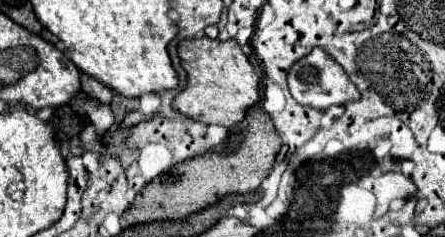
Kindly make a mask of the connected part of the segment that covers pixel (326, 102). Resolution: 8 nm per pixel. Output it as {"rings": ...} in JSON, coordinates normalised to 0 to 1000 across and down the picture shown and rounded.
{"rings":[[[724,198],[701,207],[688,241],[679,241],[674,257],[665,257],[647,308],[647,367],[656,409],[688,451],[706,451],[706,460],[737,460],[746,443],[773,443],[782,426],[804,426],[809,418],[809,384],[800,376],[800,359],[787,342],[787,325],[778,316],[778,300],[769,291],[769,274],[760,257],[751,257],[751,241],[742,241]]]}

